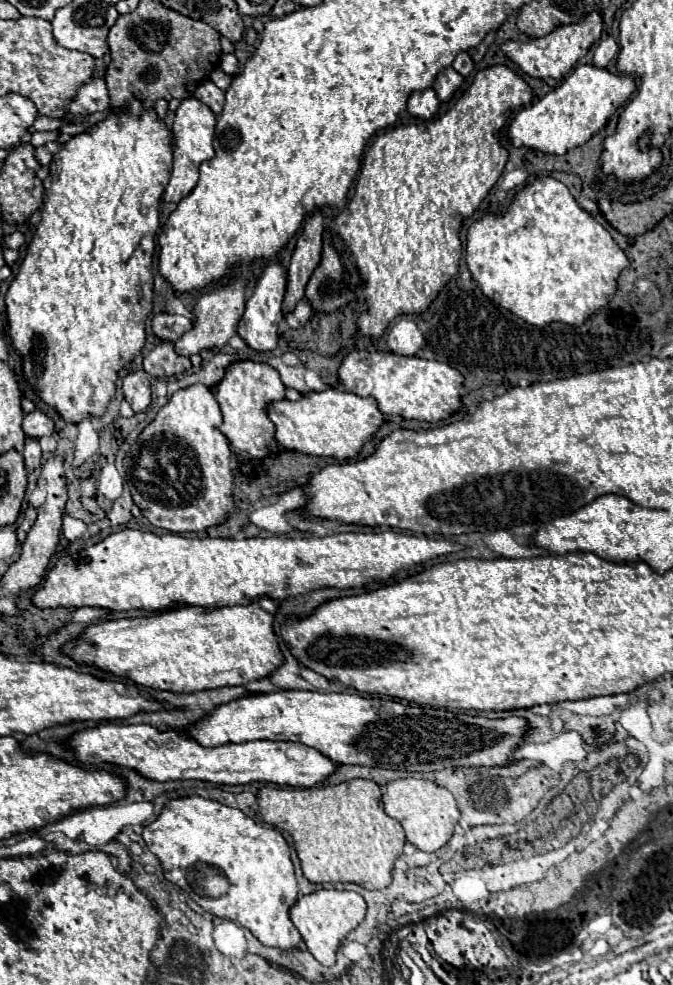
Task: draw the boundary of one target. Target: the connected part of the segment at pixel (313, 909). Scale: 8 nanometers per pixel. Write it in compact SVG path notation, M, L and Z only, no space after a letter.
M318 889L308 895L300 895L298 901L290 909L290 919L300 931L308 951L322 965L336 963L336 949L342 939L358 927L358 923L366 915L366 901L356 891L338 891L338 889Z

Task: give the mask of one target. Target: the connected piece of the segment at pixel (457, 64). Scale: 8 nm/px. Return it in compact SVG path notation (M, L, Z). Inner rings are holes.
M462 51L456 59L454 59L454 63L452 63L452 67L460 73L460 75L470 75L472 73L472 69L474 69L474 61L472 61L472 57L466 53L466 51Z

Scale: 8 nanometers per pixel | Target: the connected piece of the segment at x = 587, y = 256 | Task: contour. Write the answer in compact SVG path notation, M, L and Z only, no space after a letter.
M538 177L514 195L506 211L488 213L470 225L466 235L466 265L474 283L488 299L526 323L542 327L552 321L582 325L588 315L610 301L616 291L616 277L630 261L610 233L574 201L564 183L552 177Z

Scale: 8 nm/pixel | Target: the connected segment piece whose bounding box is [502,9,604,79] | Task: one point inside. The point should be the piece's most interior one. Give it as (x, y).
(553, 55)

